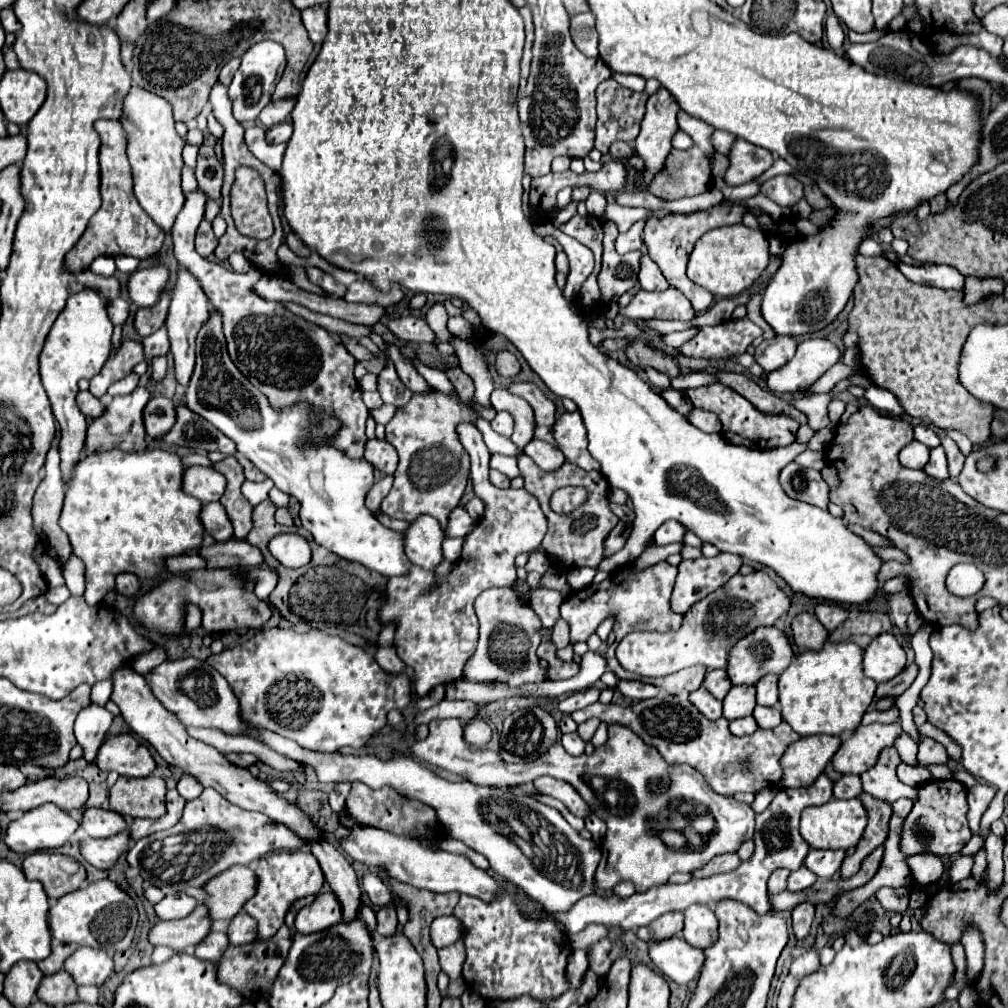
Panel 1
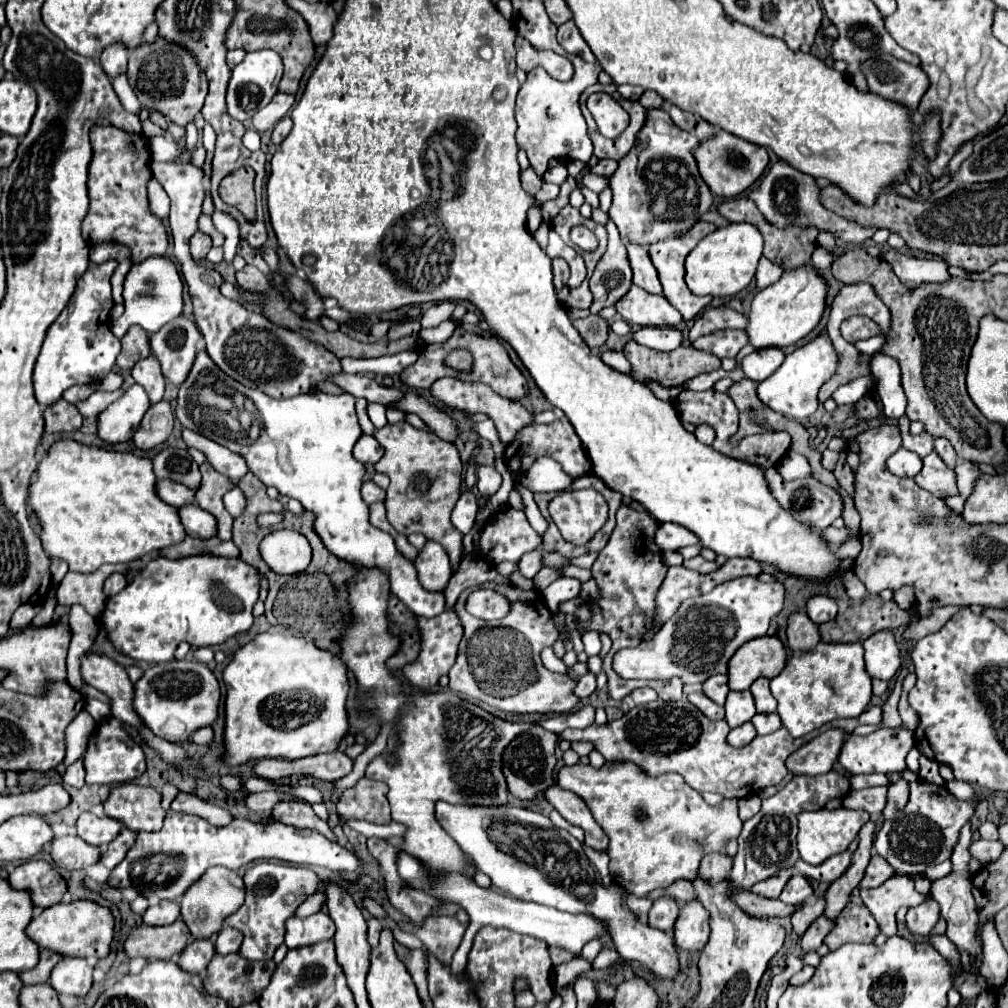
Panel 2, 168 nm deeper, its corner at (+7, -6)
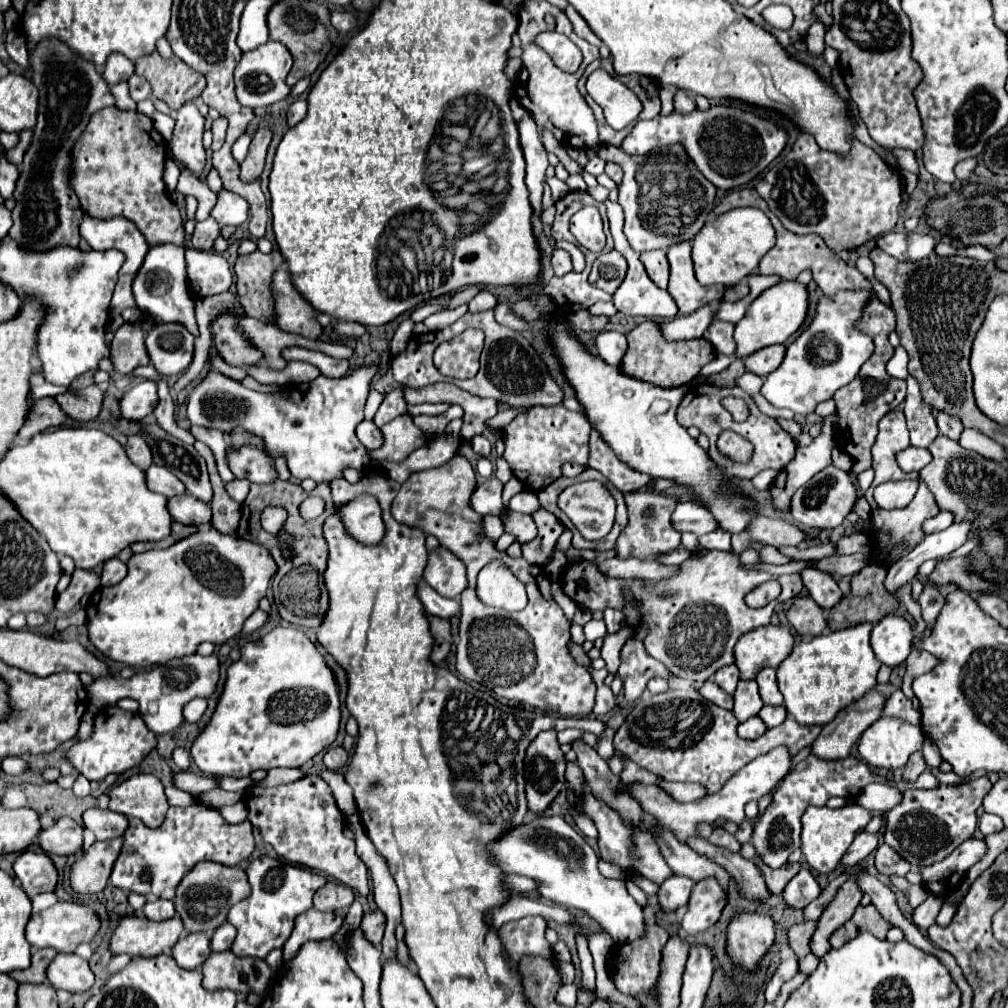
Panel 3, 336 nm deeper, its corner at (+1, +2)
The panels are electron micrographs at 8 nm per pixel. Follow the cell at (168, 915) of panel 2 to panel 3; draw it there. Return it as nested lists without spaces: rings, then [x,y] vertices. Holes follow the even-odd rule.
[[[157,898],[155,902],[147,902],[145,908],[143,908],[145,916],[149,920],[155,920],[155,922],[161,922],[161,920],[169,920],[175,916],[175,906],[173,906],[173,900],[165,900],[165,898]]]

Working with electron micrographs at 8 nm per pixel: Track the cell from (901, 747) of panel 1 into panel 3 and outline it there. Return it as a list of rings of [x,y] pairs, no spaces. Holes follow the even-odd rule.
[[[987,776],[971,784],[939,784],[933,790],[905,790],[903,800],[887,812],[885,844],[913,866],[931,866],[945,860],[977,828],[977,810],[991,790]]]

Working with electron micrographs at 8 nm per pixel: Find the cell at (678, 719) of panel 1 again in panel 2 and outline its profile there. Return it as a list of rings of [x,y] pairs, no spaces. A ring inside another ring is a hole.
[[[657,700],[657,702],[645,704],[645,706],[635,706],[623,718],[619,718],[615,722],[609,722],[605,726],[593,724],[593,726],[585,728],[585,730],[571,730],[571,728],[567,728],[565,732],[559,734],[559,740],[569,740],[569,742],[585,740],[585,742],[593,742],[593,746],[609,762],[633,762],[647,776],[659,776],[659,774],[665,774],[665,772],[677,772],[697,792],[717,792],[723,798],[743,798],[743,796],[757,794],[759,790],[763,790],[767,786],[779,784],[787,776],[785,760],[789,758],[789,754],[793,754],[797,748],[801,748],[803,744],[807,744],[815,736],[815,734],[809,734],[809,736],[803,736],[803,738],[793,738],[785,728],[779,728],[773,734],[757,736],[745,748],[733,748],[725,740],[727,732],[729,732],[729,726],[727,726],[725,720],[719,720],[719,722],[709,720],[703,712],[699,712],[687,700],[679,700],[679,702]]]

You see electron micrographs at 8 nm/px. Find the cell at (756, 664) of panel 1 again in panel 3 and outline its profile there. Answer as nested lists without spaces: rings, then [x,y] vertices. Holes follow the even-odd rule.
[[[763,626],[747,632],[735,644],[735,664],[741,680],[755,680],[763,668],[777,668],[793,648],[793,634],[785,626]]]

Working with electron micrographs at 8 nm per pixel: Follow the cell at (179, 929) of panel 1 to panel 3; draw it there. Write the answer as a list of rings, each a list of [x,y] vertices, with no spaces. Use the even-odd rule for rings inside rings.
[[[125,916],[113,932],[111,952],[131,956],[155,956],[159,952],[171,952],[181,930],[183,922],[179,918],[155,924],[145,916]]]

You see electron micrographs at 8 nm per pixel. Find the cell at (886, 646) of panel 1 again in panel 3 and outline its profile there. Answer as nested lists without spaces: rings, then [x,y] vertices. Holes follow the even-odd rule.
[[[885,616],[871,630],[871,648],[877,660],[885,666],[899,666],[909,656],[909,646],[913,640],[911,624],[901,616]]]

